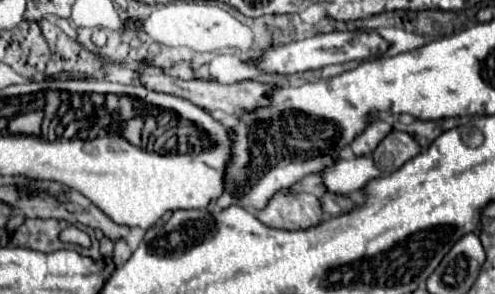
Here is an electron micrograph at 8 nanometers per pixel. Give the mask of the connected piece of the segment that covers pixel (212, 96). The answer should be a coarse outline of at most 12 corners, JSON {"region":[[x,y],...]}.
{"region":[[143,62],[139,82],[203,108],[226,127],[267,106],[271,84],[175,78]]}

